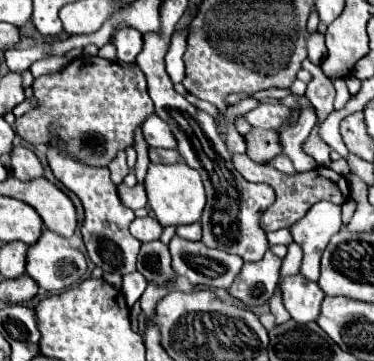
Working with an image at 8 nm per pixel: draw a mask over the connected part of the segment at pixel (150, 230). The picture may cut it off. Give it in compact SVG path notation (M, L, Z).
M141 217L141 219L135 219L135 221L131 223L131 235L137 237L139 241L143 241L143 243L159 239L161 231L163 231L163 227L161 227L159 221L153 219L153 217Z

